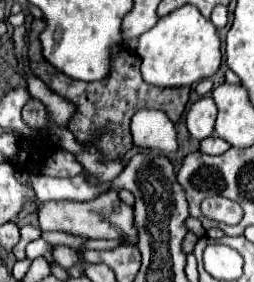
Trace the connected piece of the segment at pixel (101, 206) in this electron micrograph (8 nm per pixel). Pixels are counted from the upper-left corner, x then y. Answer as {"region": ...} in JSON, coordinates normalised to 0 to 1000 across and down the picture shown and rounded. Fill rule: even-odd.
{"region":[[[425,674],[346,716],[165,716],[150,738],[157,809],[236,816],[339,851],[488,851],[488,865],[535,865],[543,823],[528,809],[528,745],[488,723],[449,674]]]}

